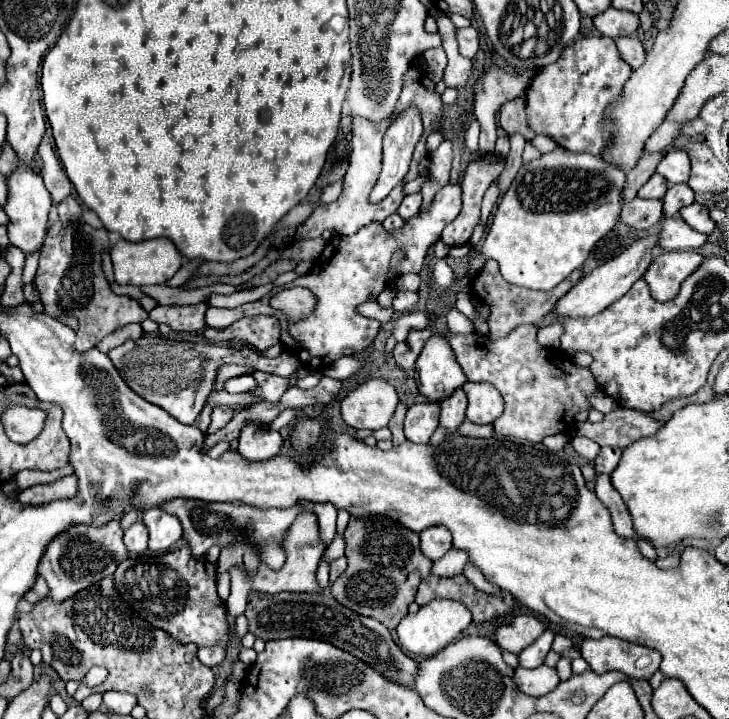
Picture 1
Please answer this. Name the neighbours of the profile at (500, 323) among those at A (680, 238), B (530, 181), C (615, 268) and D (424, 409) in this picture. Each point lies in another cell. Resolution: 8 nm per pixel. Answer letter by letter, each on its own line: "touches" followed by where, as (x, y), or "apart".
A: apart
B: touches (526, 286)
C: touches (567, 292)
D: apart

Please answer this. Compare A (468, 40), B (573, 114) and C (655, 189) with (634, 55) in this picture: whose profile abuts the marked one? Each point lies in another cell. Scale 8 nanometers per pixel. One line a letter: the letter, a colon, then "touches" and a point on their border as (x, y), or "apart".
A: apart
B: touches (621, 57)
C: apart

